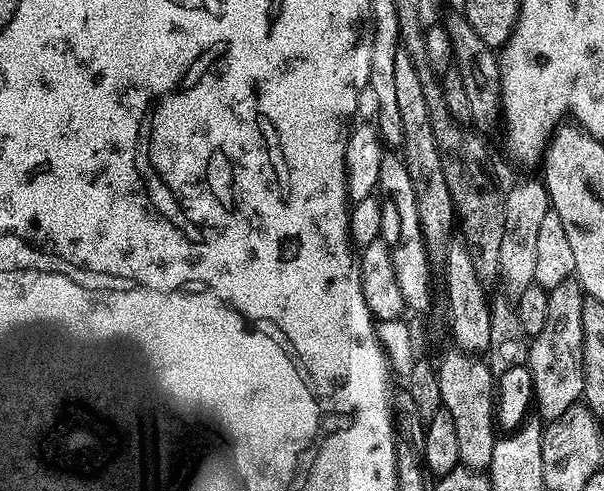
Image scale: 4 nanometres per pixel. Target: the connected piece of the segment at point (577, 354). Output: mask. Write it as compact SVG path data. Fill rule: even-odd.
M572 278L561 282L561 286L549 289L549 318L541 334L531 340L526 366L531 369L533 382L533 402L539 407L544 421L561 418L565 410L580 403L583 395L583 327L581 326L581 306L585 299L583 285Z

